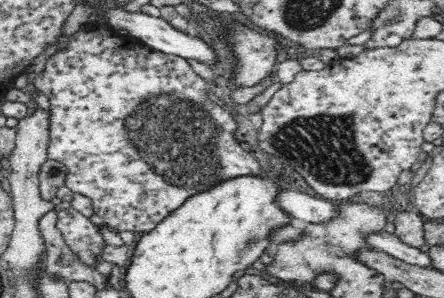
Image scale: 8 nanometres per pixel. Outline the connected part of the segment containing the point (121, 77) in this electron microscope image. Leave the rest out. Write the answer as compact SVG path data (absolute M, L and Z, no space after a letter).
M87 24L64 42L64 48L51 53L46 62L44 71L38 73L33 79L33 84L39 92L48 97L50 102L50 130L47 157L58 161L67 168L65 185L74 193L91 198L93 202L93 214L97 214L105 224L112 226L118 232L143 232L154 230L160 221L183 205L183 202L200 191L208 190L218 182L224 182L228 178L248 176L248 174L264 174L260 164L240 147L240 143L234 134L236 123L231 115L220 105L208 98L207 81L203 79L190 66L190 63L181 57L172 54L164 54L152 49L132 35L120 35L110 27L101 24Z

